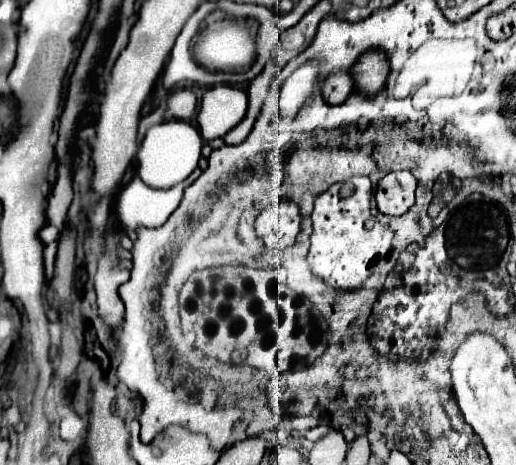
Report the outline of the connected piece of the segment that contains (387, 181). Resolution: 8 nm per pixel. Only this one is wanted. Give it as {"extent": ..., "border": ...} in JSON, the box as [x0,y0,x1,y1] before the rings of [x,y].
{"extent":[375,170,417,216],"border":[[[407,170],[389,172],[387,176],[383,176],[375,192],[379,212],[391,216],[405,214],[415,202],[415,188],[417,188],[417,178]]]}

